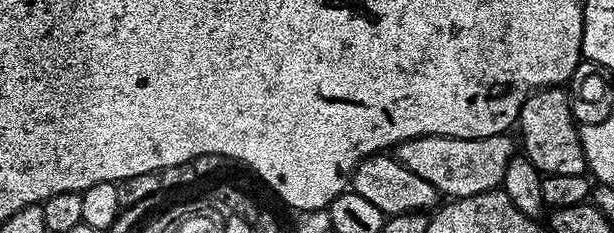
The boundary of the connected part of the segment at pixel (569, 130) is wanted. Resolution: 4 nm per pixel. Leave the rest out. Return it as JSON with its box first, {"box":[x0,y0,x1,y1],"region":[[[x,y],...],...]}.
{"box":[519,87,587,175],"region":[[[560,87],[543,88],[528,96],[521,108],[519,129],[525,139],[525,155],[544,175],[579,174],[586,175],[587,165],[581,145],[581,133],[573,118],[570,101]]]}

